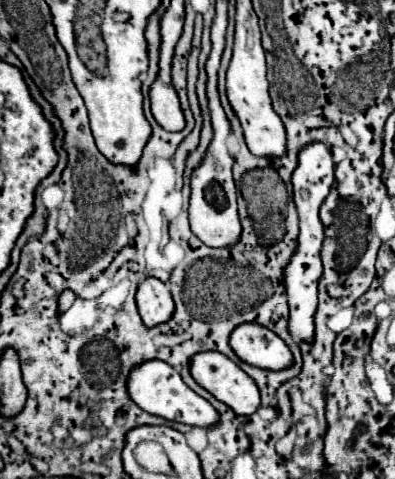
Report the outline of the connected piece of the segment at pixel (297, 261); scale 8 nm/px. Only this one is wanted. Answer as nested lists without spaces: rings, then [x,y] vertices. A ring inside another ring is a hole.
[[[311,142],[303,150],[297,152],[297,168],[293,170],[291,182],[293,182],[293,198],[299,214],[299,236],[297,236],[297,248],[291,254],[289,262],[283,270],[283,282],[289,298],[291,318],[289,318],[289,332],[299,340],[311,340],[313,338],[313,312],[317,306],[317,280],[323,272],[319,250],[323,242],[323,226],[319,222],[319,206],[329,194],[335,174],[333,174],[333,158],[331,150],[323,142]]]

